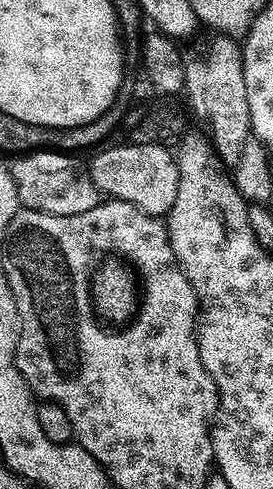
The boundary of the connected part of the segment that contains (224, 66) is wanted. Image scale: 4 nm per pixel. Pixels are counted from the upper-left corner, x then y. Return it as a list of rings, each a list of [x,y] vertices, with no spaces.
[[[226,35],[212,36],[207,50],[200,57],[186,62],[183,67],[183,93],[191,113],[204,125],[220,162],[238,162],[244,148],[243,136],[248,136],[251,120],[249,105],[245,99],[245,77],[241,49],[232,38]]]

